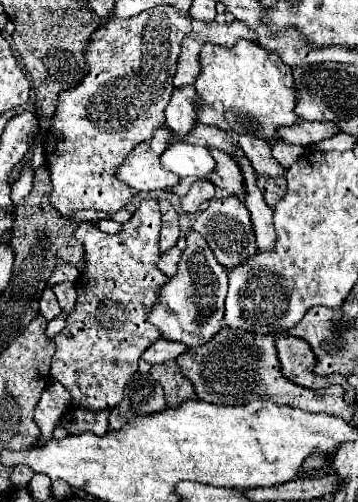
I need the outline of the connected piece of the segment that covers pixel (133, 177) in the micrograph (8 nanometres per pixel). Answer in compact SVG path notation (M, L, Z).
M167 128L155 130L153 138L147 142L141 142L125 160L123 166L119 166L117 176L123 178L125 184L139 192L151 192L151 190L171 190L179 186L179 176L163 170L161 166L161 154L167 150L167 144L171 144L171 132Z

